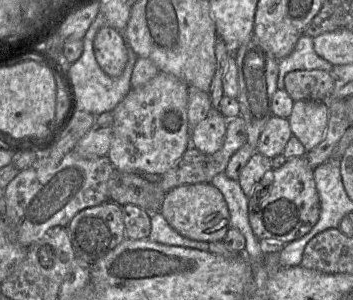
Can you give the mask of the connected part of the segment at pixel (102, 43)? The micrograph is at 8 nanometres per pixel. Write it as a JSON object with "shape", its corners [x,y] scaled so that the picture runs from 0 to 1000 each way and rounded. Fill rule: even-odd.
{"shape":[[[289,90],[263,140],[269,193],[283,227],[314,257],[340,253],[363,203],[363,170],[346,113],[317,90]]]}

